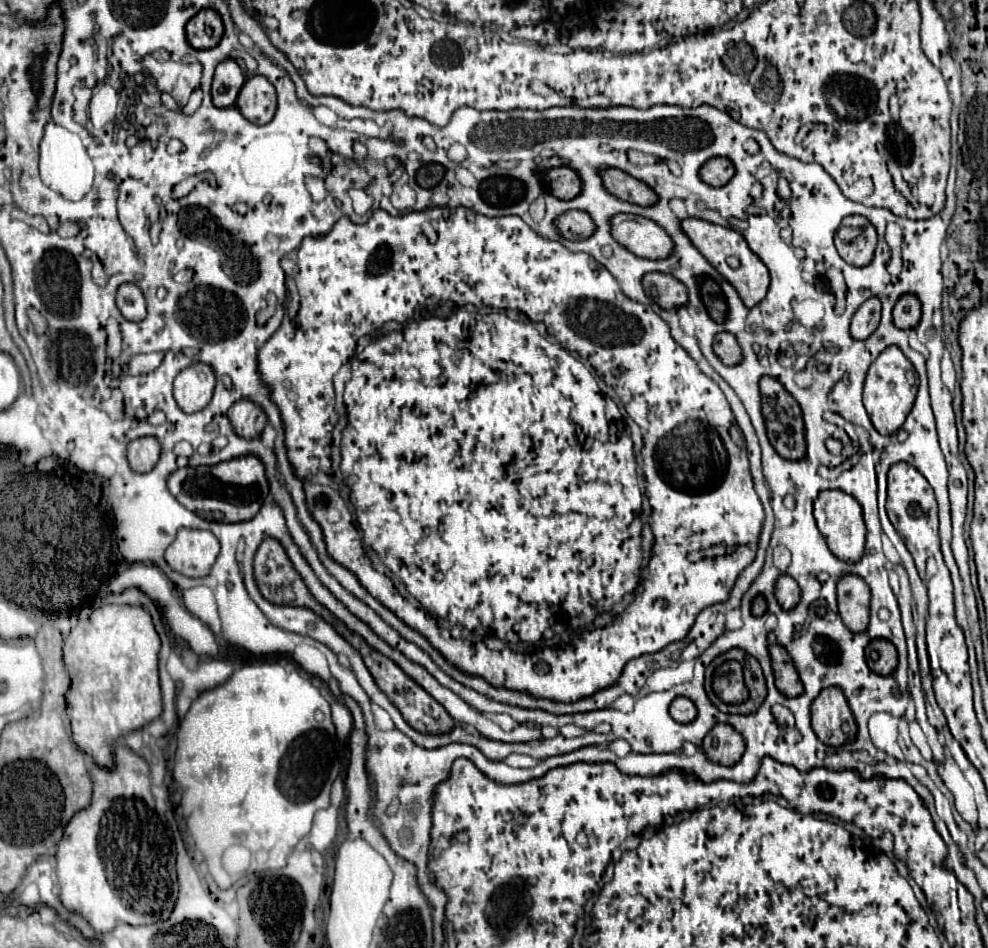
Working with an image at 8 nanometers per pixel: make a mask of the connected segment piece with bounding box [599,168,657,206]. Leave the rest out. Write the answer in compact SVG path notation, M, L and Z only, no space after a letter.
M605 168L605 170L599 170L599 176L603 180L605 190L619 200L633 202L639 206L651 206L657 200L655 192L647 184L635 180L633 176L625 174L623 170Z

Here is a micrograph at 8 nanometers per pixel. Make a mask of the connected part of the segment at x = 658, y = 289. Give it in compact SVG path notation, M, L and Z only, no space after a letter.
M649 272L647 276L643 276L643 290L665 310L687 304L687 288L679 280L663 272Z

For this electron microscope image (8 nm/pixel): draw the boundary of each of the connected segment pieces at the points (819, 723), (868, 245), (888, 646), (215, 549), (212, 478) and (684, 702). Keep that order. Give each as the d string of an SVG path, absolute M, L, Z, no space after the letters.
M839 686L823 688L813 700L811 724L817 738L827 746L841 746L853 742L857 736L853 712Z
M853 218L853 222L849 222L849 224L851 226L863 226L861 234L851 242L843 242L839 236L835 236L835 246L837 246L839 256L847 264L867 266L871 262L875 246L877 246L877 232L875 232L875 226L869 220L861 222L861 224L857 224L855 220L861 220L861 218Z
M879 640L879 664L869 664L869 668L881 676L887 676L897 666L897 650L889 640Z
M185 530L177 532L175 542L167 548L165 560L169 566L191 578L207 576L219 556L219 540L209 530Z
M245 454L229 462L215 464L211 468L209 466L179 468L167 478L167 488L177 498L179 504L183 504L195 514L221 512L225 522L243 522L259 512L263 500L269 494L269 480L259 456Z
M677 696L677 698L671 702L669 712L671 712L673 720L683 722L683 724L691 722L691 720L697 716L697 708L695 708L695 704L693 704L689 698L683 698L683 696Z

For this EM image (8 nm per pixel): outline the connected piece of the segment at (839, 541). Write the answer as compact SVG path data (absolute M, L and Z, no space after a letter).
M823 490L815 500L815 520L819 532L825 536L829 550L845 560L845 562L857 562L861 554L865 552L865 522L863 522L863 510L861 504L843 490Z

